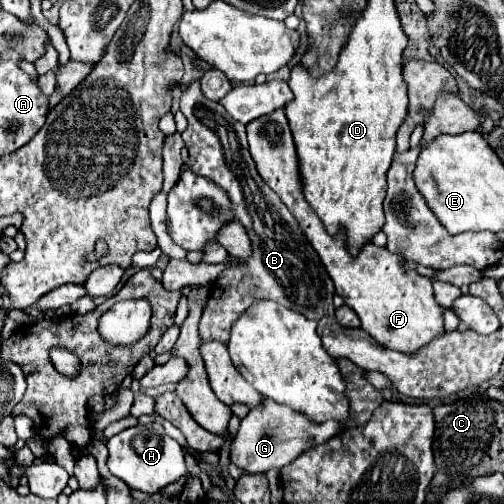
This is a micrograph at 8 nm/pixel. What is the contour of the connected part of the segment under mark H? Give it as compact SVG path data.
M160 423L150 425L134 425L130 429L124 429L122 433L108 439L108 469L120 477L130 489L138 489L144 493L158 493L170 483L176 483L182 475L188 475L184 453L178 441L168 437L164 433L164 427Z

